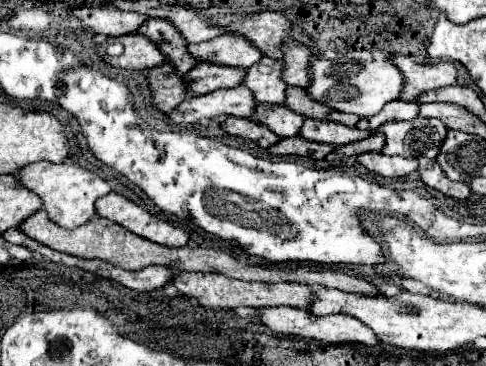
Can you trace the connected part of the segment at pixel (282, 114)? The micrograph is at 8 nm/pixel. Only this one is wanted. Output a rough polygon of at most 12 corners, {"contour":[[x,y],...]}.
{"contour":[[257,105],[257,121],[279,137],[301,131],[305,117],[285,105]]}

